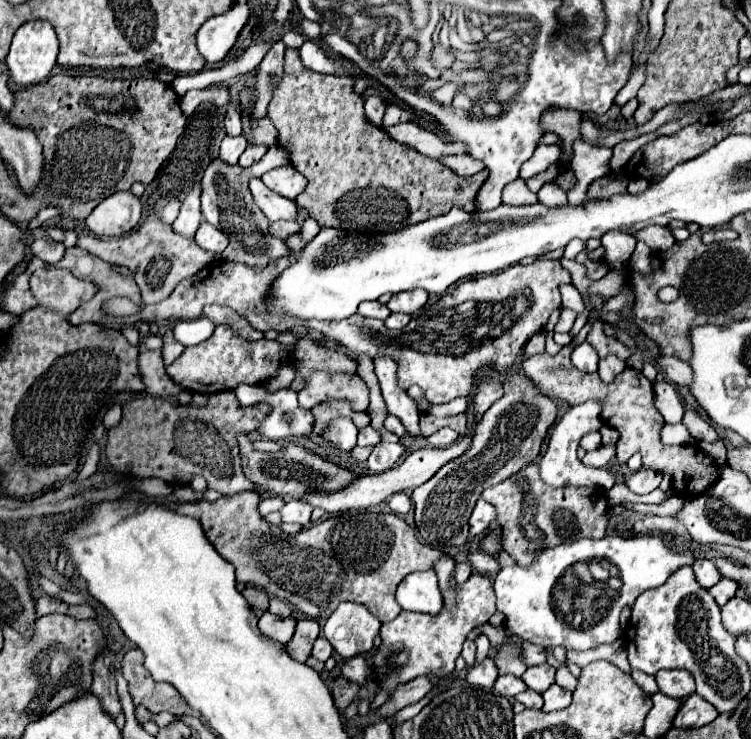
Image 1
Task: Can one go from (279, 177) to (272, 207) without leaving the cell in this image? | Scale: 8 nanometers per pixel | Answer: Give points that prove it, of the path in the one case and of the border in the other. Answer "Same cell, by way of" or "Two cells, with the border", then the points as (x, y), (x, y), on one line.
Two cells, with the border (261, 177), (262, 182), (270, 190), (277, 192), (280, 196), (295, 200)

